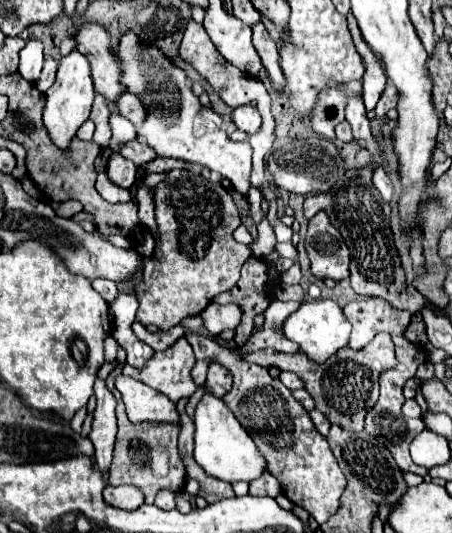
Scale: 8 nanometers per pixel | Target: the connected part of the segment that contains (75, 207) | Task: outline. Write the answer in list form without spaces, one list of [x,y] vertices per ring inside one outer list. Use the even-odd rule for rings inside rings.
[[[74,200],[60,202],[60,204],[52,202],[52,208],[54,208],[54,212],[56,212],[58,216],[62,216],[62,218],[72,218],[74,214],[80,212],[80,204],[74,204]]]

